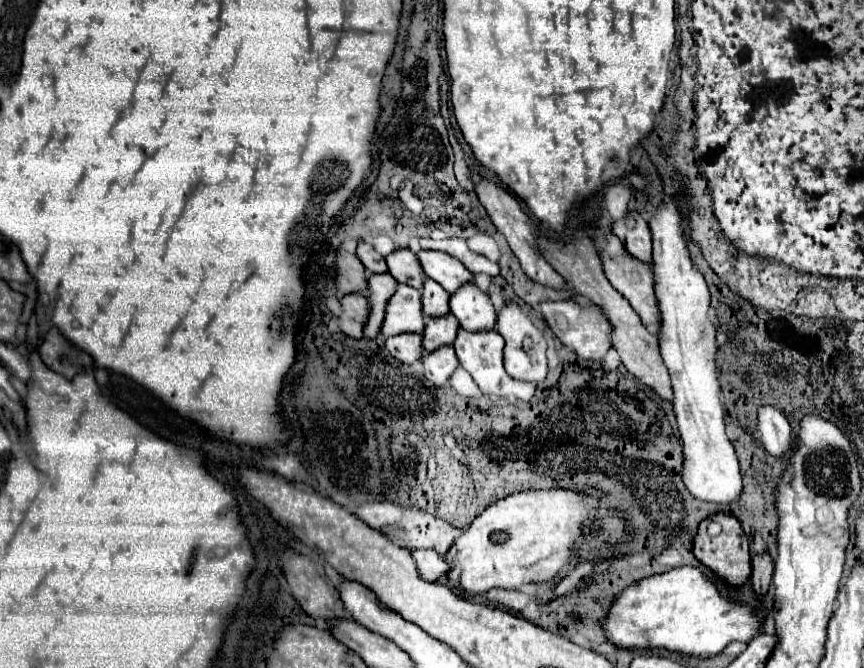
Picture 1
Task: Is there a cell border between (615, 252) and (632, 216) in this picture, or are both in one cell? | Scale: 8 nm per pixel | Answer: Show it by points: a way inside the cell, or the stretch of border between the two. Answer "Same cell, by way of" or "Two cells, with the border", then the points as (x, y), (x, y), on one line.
Two cells, with the border (612, 232), (620, 238), (622, 244), (626, 247), (627, 253), (632, 254), (634, 258), (646, 264)

